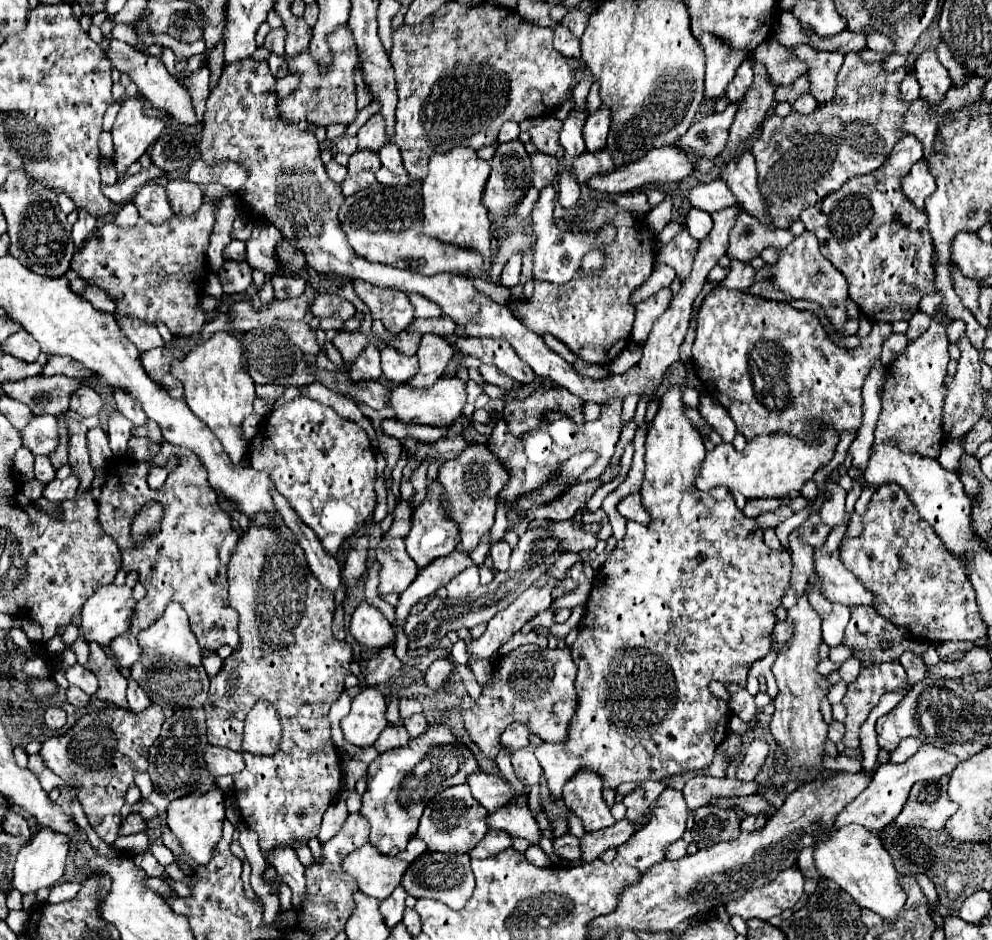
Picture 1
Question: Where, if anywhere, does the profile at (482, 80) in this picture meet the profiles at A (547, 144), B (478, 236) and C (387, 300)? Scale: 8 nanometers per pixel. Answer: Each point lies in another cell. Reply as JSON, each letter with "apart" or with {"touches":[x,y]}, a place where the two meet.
{"A":{"touches":[543,116]},"B":{"touches":[446,150]},"C":"apart"}

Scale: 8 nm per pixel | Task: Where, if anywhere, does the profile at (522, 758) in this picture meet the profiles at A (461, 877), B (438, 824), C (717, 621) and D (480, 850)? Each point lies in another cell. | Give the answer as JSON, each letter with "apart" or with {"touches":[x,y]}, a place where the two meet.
{"A":"apart","B":"apart","C":{"touches":[537,759]},"D":"apart"}

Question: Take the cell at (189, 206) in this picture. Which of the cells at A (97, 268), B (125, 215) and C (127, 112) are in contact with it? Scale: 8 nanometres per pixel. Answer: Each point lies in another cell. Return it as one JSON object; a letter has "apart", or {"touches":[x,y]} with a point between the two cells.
{"A":{"touches":[191,213]},"B":"apart","C":"apart"}

